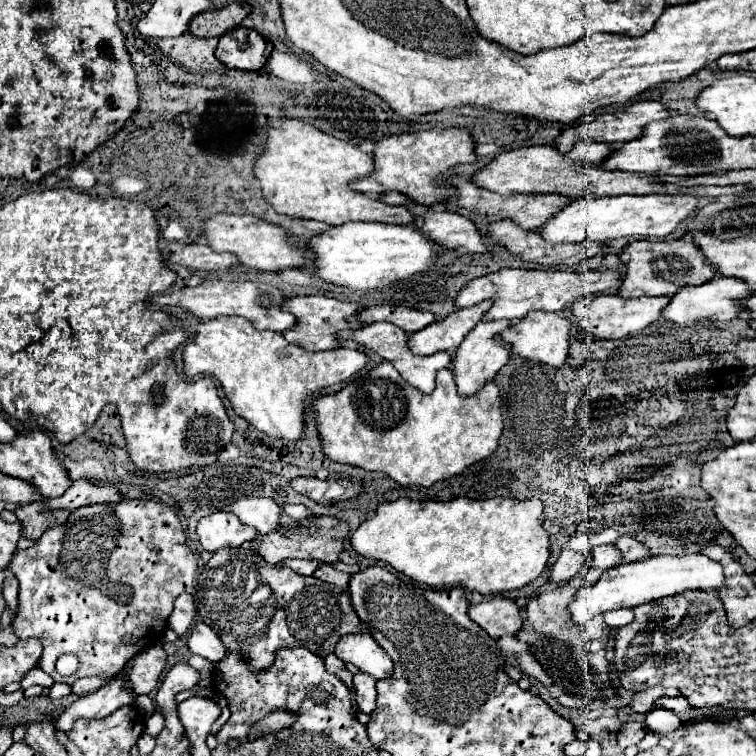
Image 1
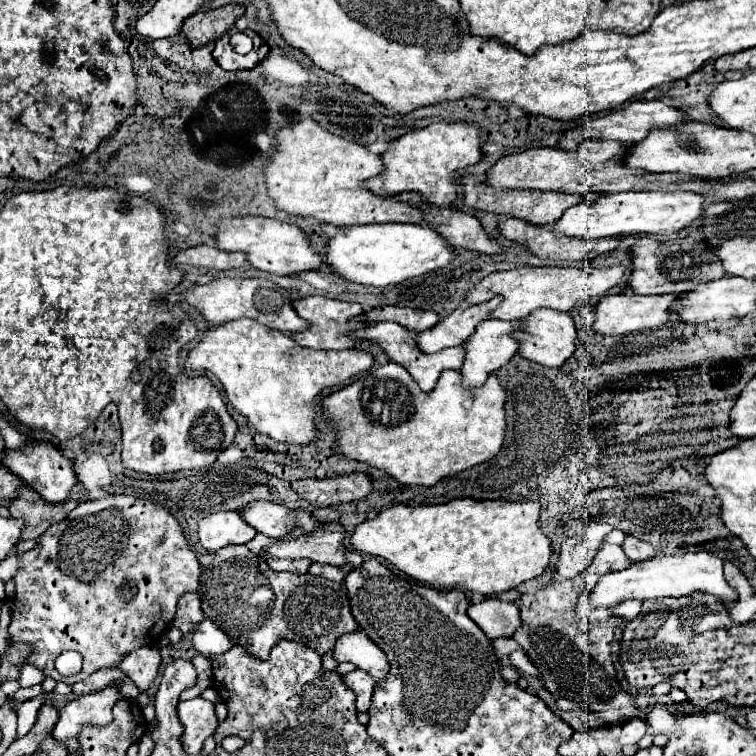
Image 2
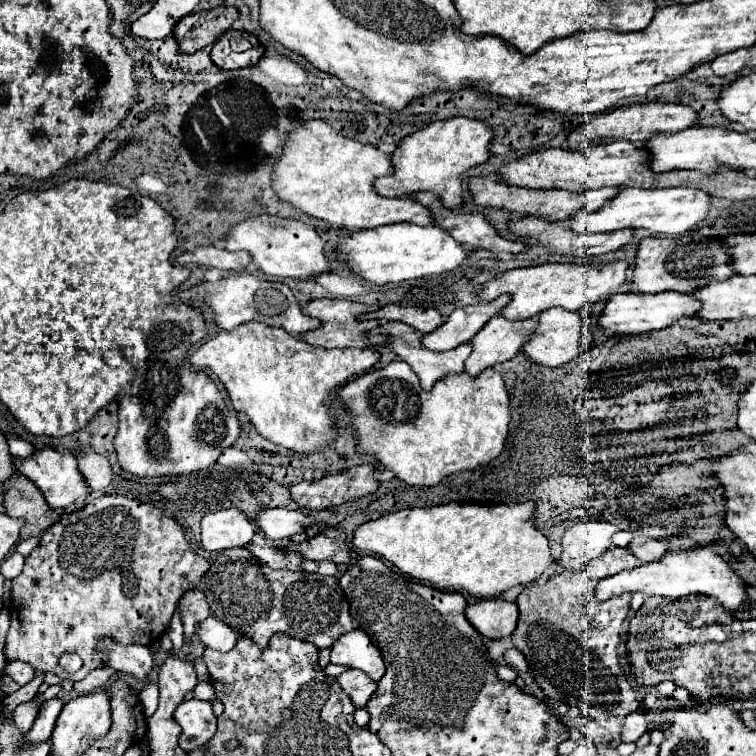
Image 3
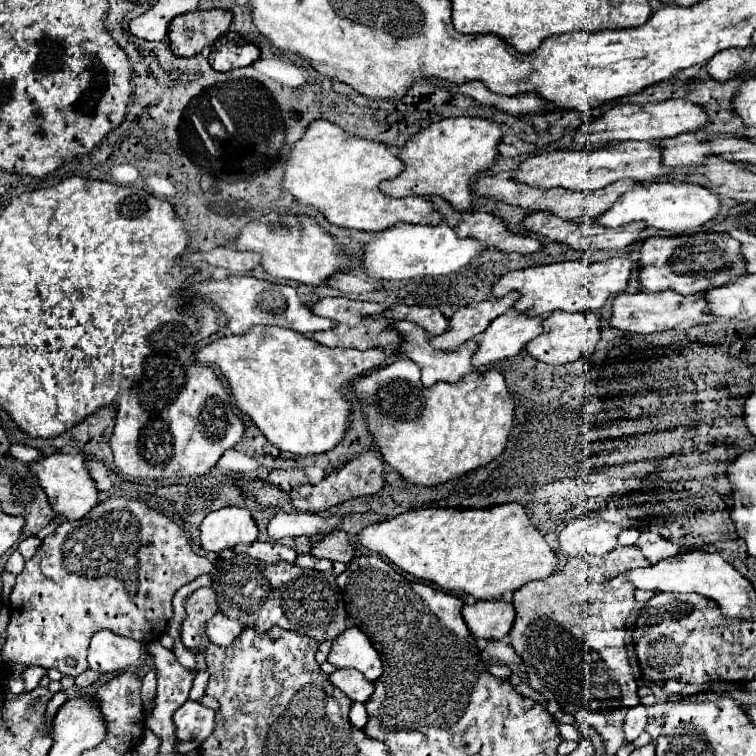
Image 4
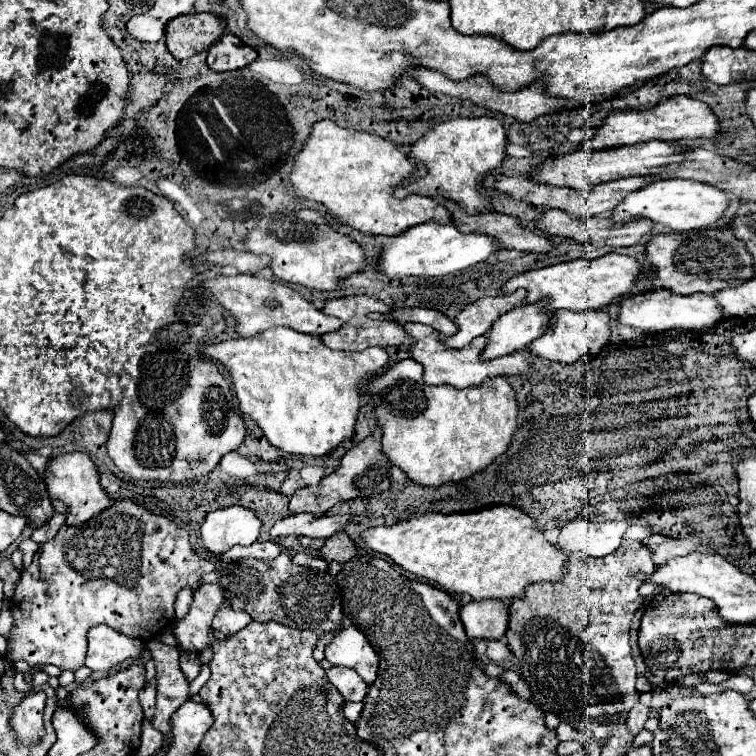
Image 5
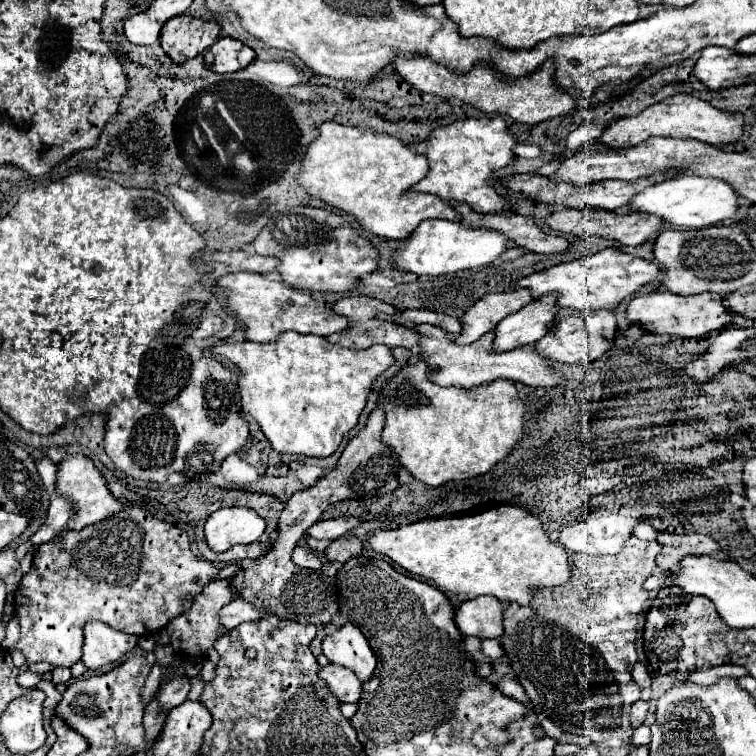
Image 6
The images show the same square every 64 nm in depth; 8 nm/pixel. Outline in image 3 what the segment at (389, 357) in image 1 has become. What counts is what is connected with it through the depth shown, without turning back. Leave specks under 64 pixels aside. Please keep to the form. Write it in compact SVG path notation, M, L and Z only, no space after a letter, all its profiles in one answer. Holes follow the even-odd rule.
M384 322L384 324L376 326L376 332L386 338L386 344L390 346L390 350L400 360L404 360L404 362L408 362L412 366L412 370L420 378L420 386L424 390L432 390L434 382L440 380L448 372L464 372L464 362L466 362L466 358L472 352L472 344L470 342L466 342L462 346L456 346L452 350L446 350L446 352L432 352L432 350L422 346L422 334L418 330L414 330L412 326L404 324L404 322Z

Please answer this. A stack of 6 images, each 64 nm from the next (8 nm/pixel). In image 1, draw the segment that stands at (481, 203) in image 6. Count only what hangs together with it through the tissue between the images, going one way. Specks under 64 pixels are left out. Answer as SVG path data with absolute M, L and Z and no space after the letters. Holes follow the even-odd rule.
M432 128L424 132L400 134L400 136L386 136L376 142L374 148L374 172L370 176L358 178L350 184L352 190L362 192L366 196L378 196L384 190L396 190L412 198L420 204L436 204L444 200L444 188L438 186L442 174L456 166L476 162L474 154L474 138L468 130L460 128Z

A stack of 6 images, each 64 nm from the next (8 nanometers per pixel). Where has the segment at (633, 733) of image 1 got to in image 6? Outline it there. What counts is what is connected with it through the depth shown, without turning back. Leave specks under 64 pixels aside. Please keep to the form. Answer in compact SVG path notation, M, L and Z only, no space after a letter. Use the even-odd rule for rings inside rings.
M638 700L636 704L632 704L632 710L630 710L630 724L632 724L632 728L638 728L644 722L646 714L648 714L648 702Z

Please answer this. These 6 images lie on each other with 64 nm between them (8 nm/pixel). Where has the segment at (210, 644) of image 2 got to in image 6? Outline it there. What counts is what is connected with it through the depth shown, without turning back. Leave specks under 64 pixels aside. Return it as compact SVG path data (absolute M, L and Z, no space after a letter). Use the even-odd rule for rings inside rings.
M232 600L220 610L220 624L226 630L234 630L244 622L256 622L262 618L262 610L256 610L246 600Z

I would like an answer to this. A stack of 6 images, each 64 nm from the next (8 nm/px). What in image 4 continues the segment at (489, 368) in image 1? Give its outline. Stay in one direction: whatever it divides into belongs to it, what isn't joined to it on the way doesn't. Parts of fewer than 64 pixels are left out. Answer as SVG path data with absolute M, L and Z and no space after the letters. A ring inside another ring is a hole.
M514 310L500 316L488 326L488 332L482 332L478 340L478 350L472 356L472 366L488 366L500 360L514 358L524 350L524 346L542 332L540 316L516 314Z

